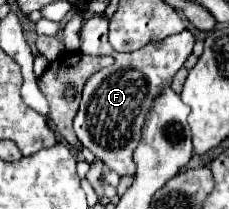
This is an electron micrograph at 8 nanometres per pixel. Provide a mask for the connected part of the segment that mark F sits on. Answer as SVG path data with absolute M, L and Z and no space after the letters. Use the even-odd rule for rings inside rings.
M91 16L83 22L81 34L79 34L83 52L111 54L115 58L115 64L109 68L103 68L101 72L93 74L87 80L73 128L75 128L77 140L83 146L87 146L99 160L103 160L105 166L115 170L119 176L127 176L127 174L133 174L135 170L133 150L139 144L141 126L153 104L153 98L161 94L161 90L171 86L173 76L193 52L195 36L189 30L183 30L181 34L169 36L163 42L155 42L155 44L143 46L141 50L123 54L123 52L113 50L113 46L109 46L108 30L109 20L105 16ZM117 70L123 70L123 72L139 70L141 74L115 74Z

